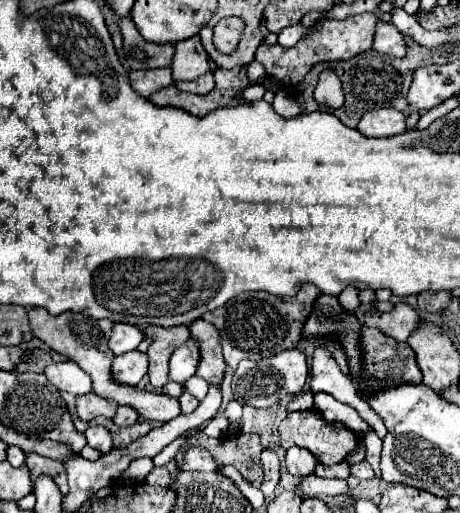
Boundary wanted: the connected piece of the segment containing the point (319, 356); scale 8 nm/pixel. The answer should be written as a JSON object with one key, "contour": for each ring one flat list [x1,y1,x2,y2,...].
{"contour":[[319,346,314,351,313,365,311,365,311,389,313,389,313,393,323,391,323,393,333,395,341,403,351,405,369,423,369,427,373,427,373,431,381,439,387,435,387,429,385,429,383,421,379,419,379,415,375,415,369,409,369,405,357,395,351,377,343,375,339,371,337,363,331,359,327,346]]}

